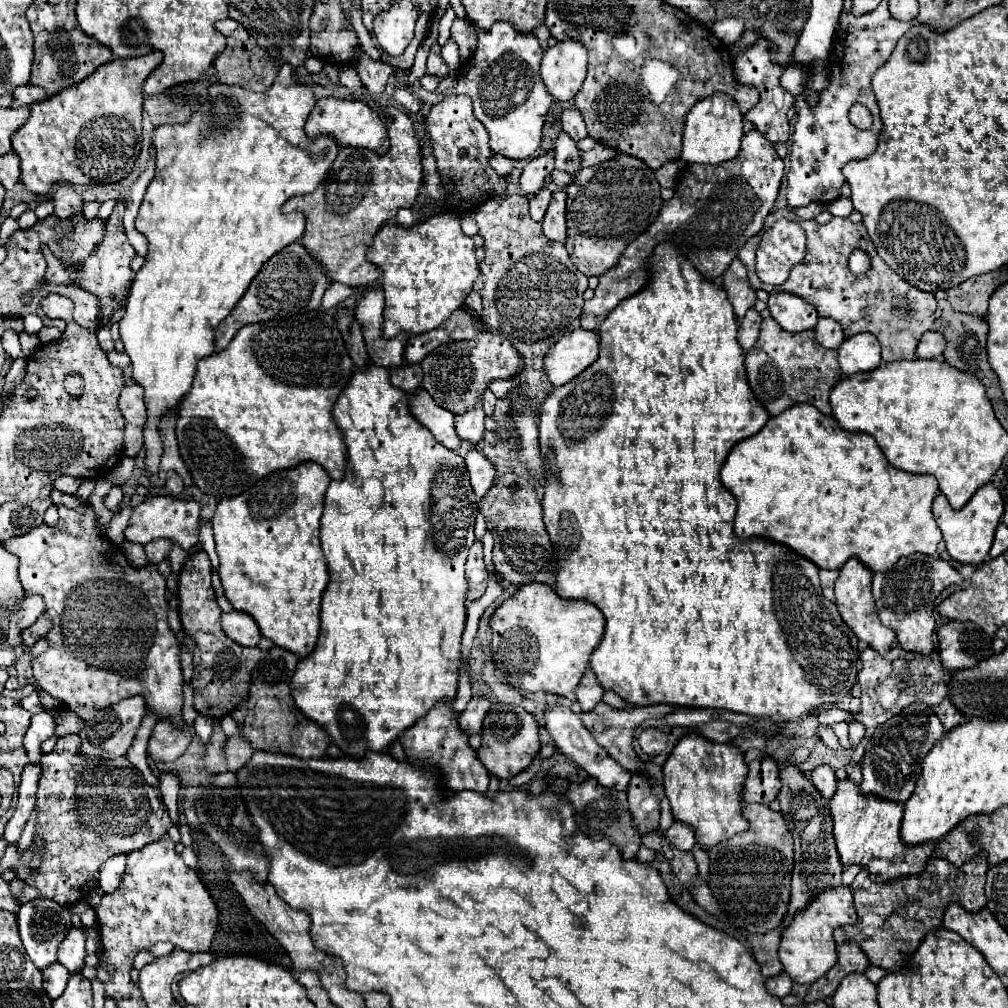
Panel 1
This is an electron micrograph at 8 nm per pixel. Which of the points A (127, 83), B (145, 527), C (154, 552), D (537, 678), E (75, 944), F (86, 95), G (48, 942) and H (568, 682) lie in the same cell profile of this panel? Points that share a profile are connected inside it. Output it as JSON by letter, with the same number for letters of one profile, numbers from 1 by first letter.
{"A":1,"B":2,"C":3,"D":4,"E":5,"F":1,"G":6,"H":4}

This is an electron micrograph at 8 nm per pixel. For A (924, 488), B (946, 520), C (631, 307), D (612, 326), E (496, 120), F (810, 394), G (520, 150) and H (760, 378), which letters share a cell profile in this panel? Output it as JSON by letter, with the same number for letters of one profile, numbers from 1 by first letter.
{"A":1,"B":2,"C":3,"D":3,"E":4,"F":5,"G":4,"H":5}

